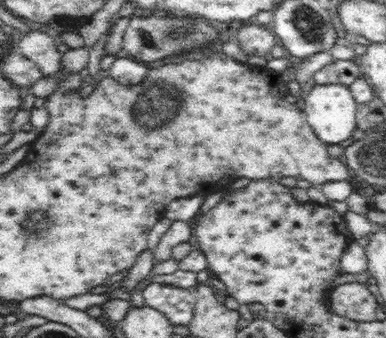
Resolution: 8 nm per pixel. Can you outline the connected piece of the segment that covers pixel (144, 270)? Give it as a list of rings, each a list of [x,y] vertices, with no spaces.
[[[148,249],[143,250],[136,259],[136,262],[132,265],[132,268],[123,275],[123,288],[131,292],[130,304],[136,308],[140,306],[146,306],[143,292],[140,291],[140,285],[145,281],[150,281],[150,270],[154,268],[153,253]]]

